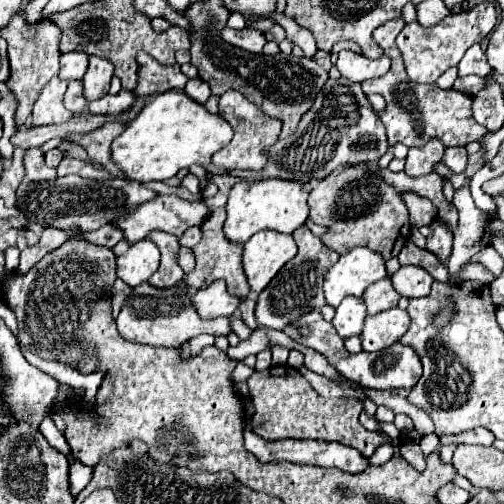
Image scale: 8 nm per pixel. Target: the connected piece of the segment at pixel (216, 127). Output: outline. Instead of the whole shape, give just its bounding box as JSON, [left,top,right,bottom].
[112,90,234,182]

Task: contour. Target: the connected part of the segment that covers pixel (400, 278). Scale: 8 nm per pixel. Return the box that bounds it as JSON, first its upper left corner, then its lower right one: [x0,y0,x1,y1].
[392,266,434,298]

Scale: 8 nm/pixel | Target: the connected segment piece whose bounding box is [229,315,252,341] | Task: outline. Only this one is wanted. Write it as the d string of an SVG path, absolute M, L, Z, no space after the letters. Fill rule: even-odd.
M235 315L229 316L229 320L232 329L238 335L240 341L245 340L252 333L252 330L243 322L243 320L236 318Z

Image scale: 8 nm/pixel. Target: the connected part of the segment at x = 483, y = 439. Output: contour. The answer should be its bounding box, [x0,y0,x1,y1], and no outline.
[440,428,496,446]

